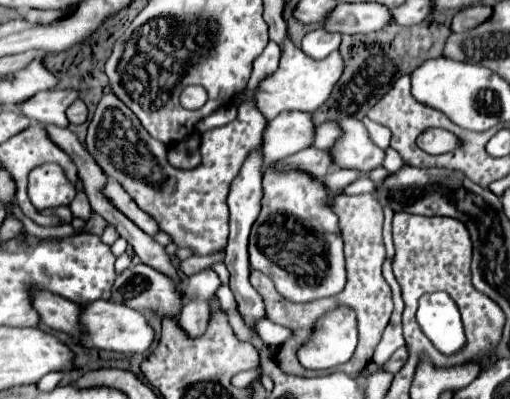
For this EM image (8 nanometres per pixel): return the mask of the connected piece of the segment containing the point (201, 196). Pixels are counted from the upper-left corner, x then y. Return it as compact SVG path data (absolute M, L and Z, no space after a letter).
M269 41L263 53L253 61L253 73L245 87L245 99L237 105L237 119L225 127L211 129L203 133L201 141L201 165L191 173L183 173L181 169L173 169L165 157L165 145L153 139L135 113L119 99L115 93L103 95L97 105L93 119L87 129L87 151L95 157L99 167L123 185L123 189L131 195L131 199L151 217L157 219L161 231L169 233L177 247L191 247L195 255L207 255L227 245L229 233L229 209L227 209L227 193L229 185L239 173L245 157L251 149L261 145L261 137L265 131L265 117L257 105L253 105L253 93L257 85L275 73L279 65L281 49L275 41Z

